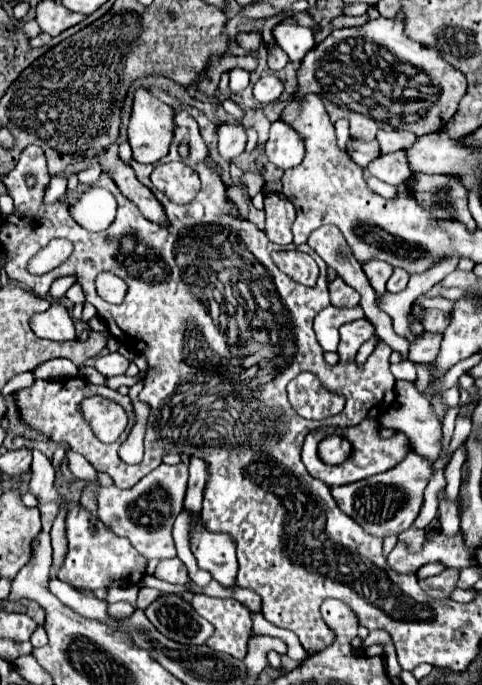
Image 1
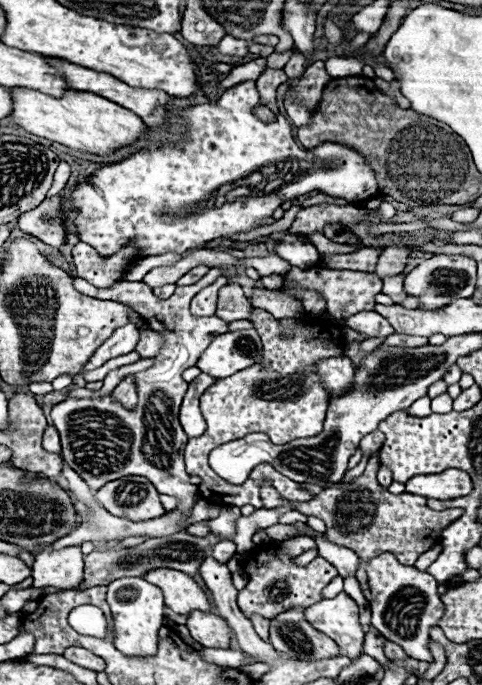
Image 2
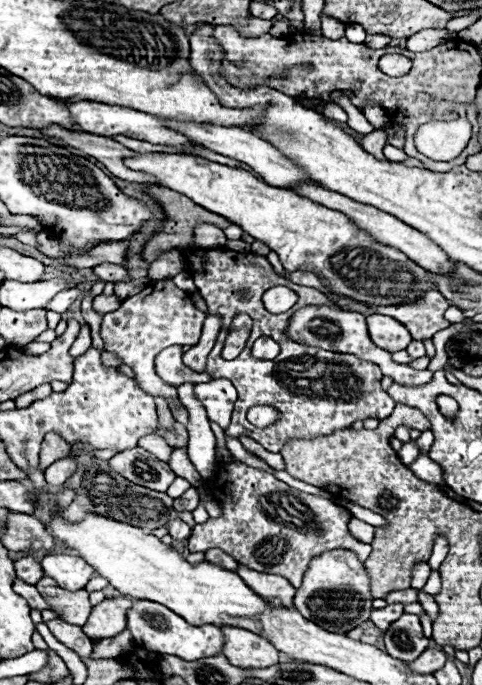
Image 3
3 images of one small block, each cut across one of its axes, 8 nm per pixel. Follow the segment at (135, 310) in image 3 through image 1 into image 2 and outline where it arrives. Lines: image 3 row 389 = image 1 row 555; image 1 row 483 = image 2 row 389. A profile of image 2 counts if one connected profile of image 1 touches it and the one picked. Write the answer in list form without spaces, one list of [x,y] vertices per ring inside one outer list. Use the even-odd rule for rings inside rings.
[[[212,268],[204,278],[190,286],[178,286],[176,292],[168,300],[160,300],[154,296],[152,288],[144,282],[126,282],[116,284],[114,288],[94,288],[92,284],[74,278],[74,288],[86,296],[102,298],[102,300],[118,300],[130,304],[146,324],[164,334],[166,344],[154,356],[154,366],[136,374],[138,384],[138,406],[136,410],[126,410],[122,404],[106,398],[68,398],[52,408],[52,420],[62,438],[62,458],[64,462],[80,474],[80,478],[92,484],[106,484],[110,480],[118,480],[124,476],[144,476],[148,478],[160,494],[174,496],[178,506],[170,510],[170,514],[160,516],[154,522],[142,522],[142,536],[162,538],[172,536],[184,530],[186,520],[190,518],[192,506],[198,502],[198,486],[190,482],[190,474],[184,466],[184,446],[186,434],[178,422],[178,408],[188,390],[188,384],[182,380],[182,372],[190,366],[196,366],[198,356],[210,346],[214,336],[228,332],[228,324],[218,316],[210,316],[206,320],[198,320],[198,316],[190,314],[190,300],[206,286],[210,286],[218,276],[224,276],[224,268]]]

